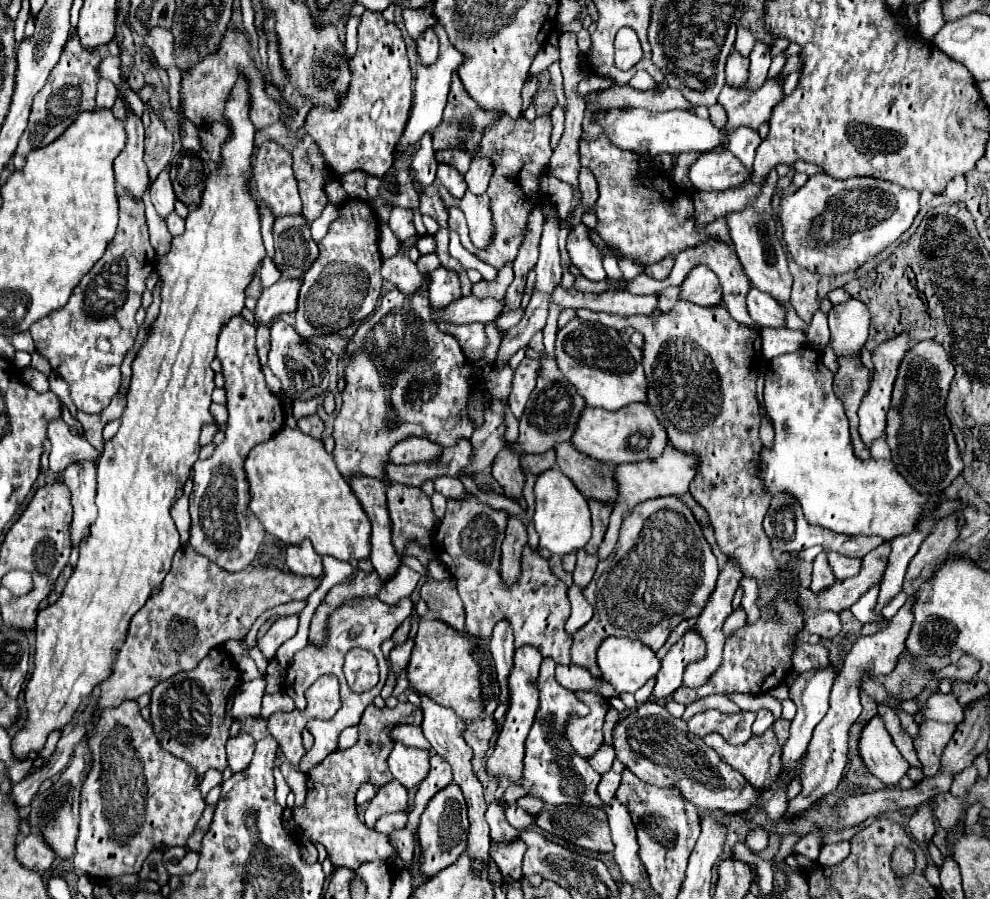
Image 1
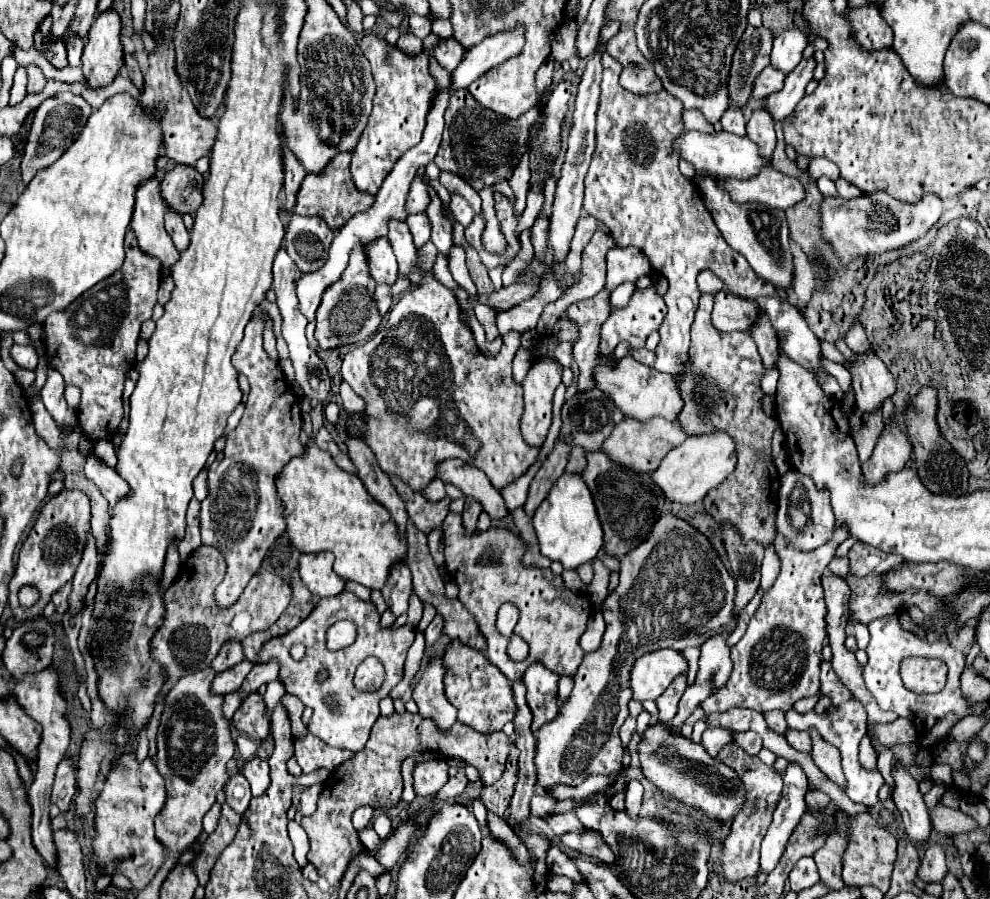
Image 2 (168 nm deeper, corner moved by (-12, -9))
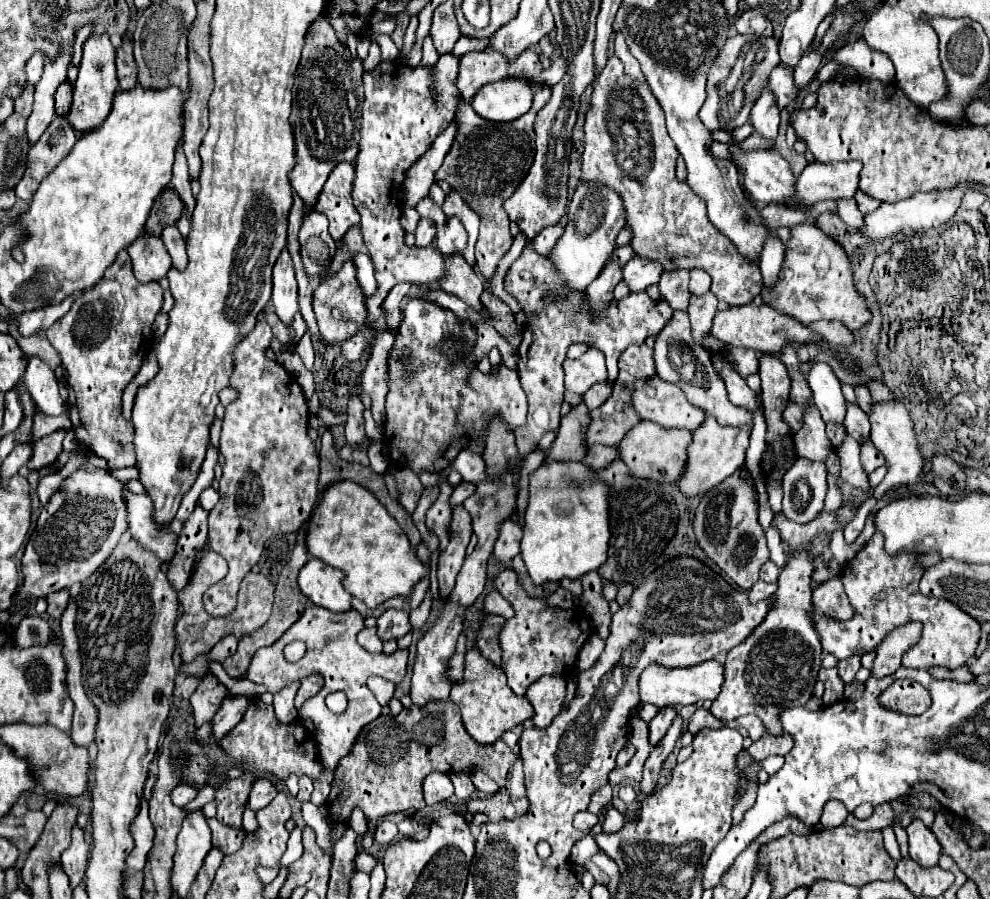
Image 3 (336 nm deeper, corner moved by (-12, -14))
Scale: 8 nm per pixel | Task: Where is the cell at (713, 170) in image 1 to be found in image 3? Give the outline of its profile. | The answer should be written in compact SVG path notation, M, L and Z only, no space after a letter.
M812 162L808 164L796 182L796 196L804 204L818 200L854 198L858 192L862 166L852 162Z

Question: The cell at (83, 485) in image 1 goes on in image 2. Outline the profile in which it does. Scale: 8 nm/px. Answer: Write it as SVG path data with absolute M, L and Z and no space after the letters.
M88 531L86 547L82 553L82 561L76 569L76 575L72 579L72 593L70 593L70 613L78 613L82 609L82 599L90 587L90 583L98 575L98 551L96 551L96 539L92 531Z

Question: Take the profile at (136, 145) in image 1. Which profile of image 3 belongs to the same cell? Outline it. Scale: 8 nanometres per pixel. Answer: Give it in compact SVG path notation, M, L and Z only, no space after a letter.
M142 234L128 248L134 276L138 282L158 282L170 270L170 258L160 238Z

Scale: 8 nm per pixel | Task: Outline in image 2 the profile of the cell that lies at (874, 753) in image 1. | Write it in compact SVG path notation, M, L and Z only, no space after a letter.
M902 763L894 765L892 777L894 777L892 799L898 811L902 813L908 837L912 841L928 841L932 825L928 809L922 801L922 793L918 791L918 781L908 773L908 767Z

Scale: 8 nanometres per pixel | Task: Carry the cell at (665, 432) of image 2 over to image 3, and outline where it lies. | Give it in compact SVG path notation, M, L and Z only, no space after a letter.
M642 420L618 444L618 456L620 460L626 462L630 472L636 472L636 476L664 482L664 484L674 484L684 474L686 448L690 442L692 442L692 434L688 430L664 428L660 424Z

